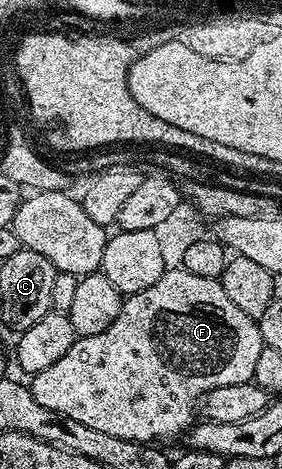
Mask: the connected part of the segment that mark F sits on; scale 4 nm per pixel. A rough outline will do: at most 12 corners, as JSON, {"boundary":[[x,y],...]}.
{"boundary":[[166,269],[27,386],[157,445],[250,382],[257,320]]}

